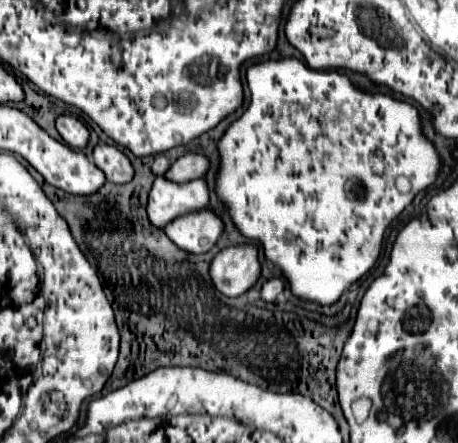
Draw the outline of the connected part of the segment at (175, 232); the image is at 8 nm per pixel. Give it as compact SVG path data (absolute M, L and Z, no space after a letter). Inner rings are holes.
M203 208L197 212L187 212L177 216L165 226L165 234L183 250L203 254L209 252L219 236L223 234L223 218L211 210Z

